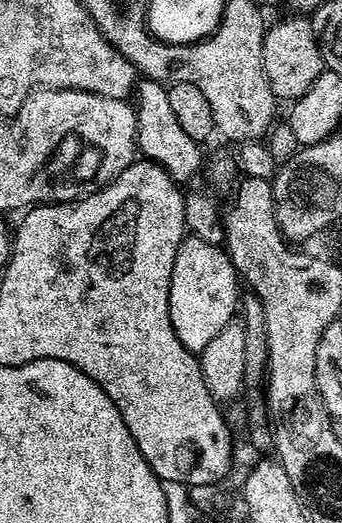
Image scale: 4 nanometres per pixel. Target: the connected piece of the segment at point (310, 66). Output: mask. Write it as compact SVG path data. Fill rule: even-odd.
M291 16L276 26L268 25L263 35L263 63L269 88L273 88L276 99L294 100L305 96L309 88L324 70L323 57L319 51L317 26L310 17Z

